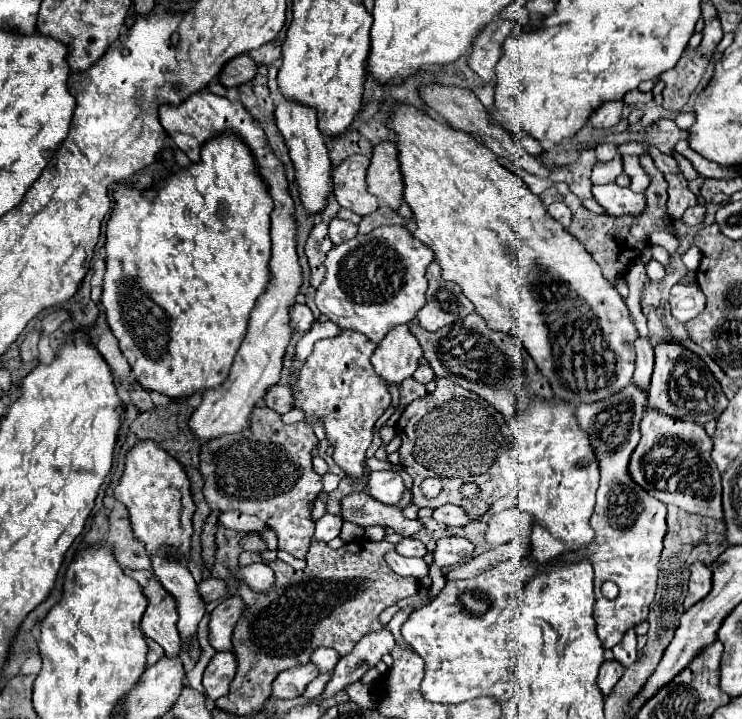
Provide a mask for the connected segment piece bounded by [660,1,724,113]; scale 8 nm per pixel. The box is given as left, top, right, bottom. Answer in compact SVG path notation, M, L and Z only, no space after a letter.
M704 1L704 3L702 3L702 17L704 17L706 25L704 25L704 31L702 31L702 33L704 33L704 39L702 39L700 47L696 47L696 49L688 47L688 49L682 53L678 65L676 65L674 69L662 73L662 77L660 77L660 79L666 83L666 87L664 87L664 91L662 91L662 97L664 97L664 103L662 103L662 105L664 105L668 111L672 111L672 113L680 113L682 107L688 103L688 97L690 97L690 95L694 93L694 89L698 87L698 83L700 83L700 79L702 79L702 75L704 75L704 71L706 71L706 67L708 67L708 63L710 63L710 59L712 59L718 43L722 41L722 35L724 35L722 25L720 25L720 21L718 21L718 13L716 13L716 9L714 9L714 5L712 5L710 1Z

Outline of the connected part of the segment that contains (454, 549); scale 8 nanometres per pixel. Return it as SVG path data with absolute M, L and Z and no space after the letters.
M444 537L436 543L434 563L438 567L454 567L472 557L474 545L462 537Z

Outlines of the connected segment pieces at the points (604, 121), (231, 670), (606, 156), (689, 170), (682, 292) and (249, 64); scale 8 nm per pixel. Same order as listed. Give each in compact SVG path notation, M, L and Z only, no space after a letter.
M608 101L606 105L602 105L602 109L598 109L598 113L594 113L594 117L590 117L588 123L592 127L612 127L620 121L622 107L624 101Z
M218 651L206 671L204 671L204 679L202 685L206 689L206 697L216 701L220 697L224 697L228 693L228 685L232 683L236 675L236 657L232 651Z
M600 143L598 147L596 147L596 157L598 157L598 161L610 161L610 159L614 159L616 155L618 155L618 145L614 145L614 143Z
M674 152L674 155L672 156L675 158L680 171L682 172L687 181L693 181L697 177L699 177L698 172L693 168L692 164L688 159L686 159L684 156L677 152Z
M674 285L670 291L670 305L672 305L672 315L678 321L688 323L690 319L694 319L704 311L706 297L698 285L690 285L690 287Z
M240 55L226 63L226 67L222 69L218 79L224 87L240 87L240 85L252 81L256 77L256 73L258 73L258 65L254 63L254 59L250 55Z

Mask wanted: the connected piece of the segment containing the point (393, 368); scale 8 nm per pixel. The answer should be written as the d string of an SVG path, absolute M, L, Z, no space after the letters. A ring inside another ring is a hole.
M408 323L394 327L372 355L372 365L388 385L400 385L418 369L422 347L410 333Z

